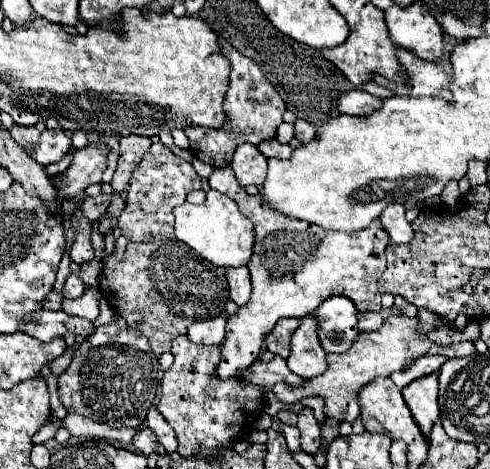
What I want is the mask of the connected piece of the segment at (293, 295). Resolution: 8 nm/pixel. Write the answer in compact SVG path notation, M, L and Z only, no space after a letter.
M230 166L216 168L208 182L210 188L226 194L238 204L240 212L254 222L256 232L254 256L248 264L252 274L252 296L236 314L226 314L228 322L226 338L220 346L222 358L218 362L218 378L228 380L230 376L242 376L244 370L258 360L264 336L270 334L280 318L308 316L328 296L342 294L350 298L360 312L380 312L380 290L376 288L376 282L386 270L384 250L390 244L390 238L378 220L358 232L326 232L324 228L266 208L266 204L262 204L262 194L246 194L236 182Z

